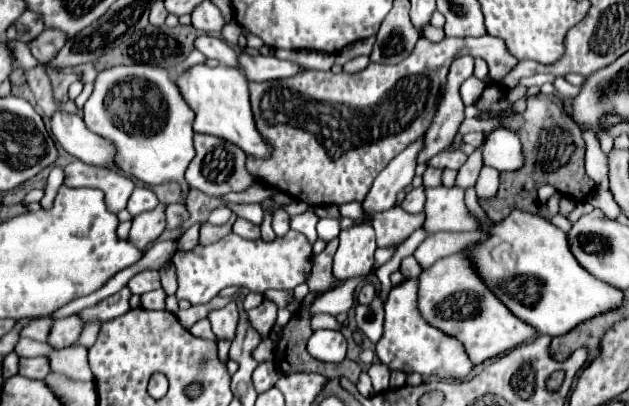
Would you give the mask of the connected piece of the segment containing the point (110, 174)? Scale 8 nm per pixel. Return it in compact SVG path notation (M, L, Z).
M74 160L64 168L64 184L70 188L98 188L104 192L106 208L114 214L126 208L126 202L134 190L134 182L120 174L118 170L88 166L80 160Z

